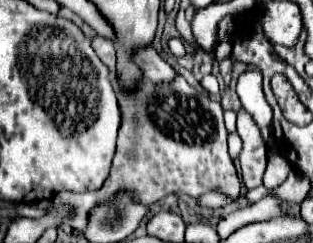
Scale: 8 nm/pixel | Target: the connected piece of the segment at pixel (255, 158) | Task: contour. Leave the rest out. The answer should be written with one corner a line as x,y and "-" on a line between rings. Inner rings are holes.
243,107
237,111
237,133
243,139
243,149
239,155
241,163
241,175
247,189
253,189
263,183
265,163
267,163
267,147
261,137
261,129
253,121
251,113
247,113

